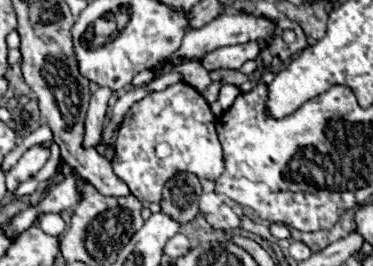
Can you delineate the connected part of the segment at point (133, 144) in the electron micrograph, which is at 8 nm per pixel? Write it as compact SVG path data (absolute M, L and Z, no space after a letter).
M186 82L150 92L122 120L114 144L114 174L128 184L140 202L160 202L166 180L178 172L192 172L200 180L216 180L224 172L224 158L214 122L216 118L204 96Z

